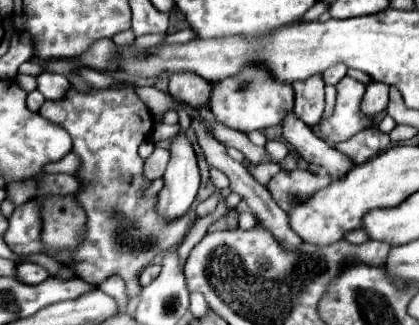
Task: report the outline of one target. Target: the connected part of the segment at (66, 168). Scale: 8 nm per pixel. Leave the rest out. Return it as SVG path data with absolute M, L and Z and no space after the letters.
M69 154L69 156L65 156L63 160L59 160L55 164L47 164L45 166L45 172L67 172L67 174L71 174L71 172L77 170L77 166L79 166L77 156L75 154Z

